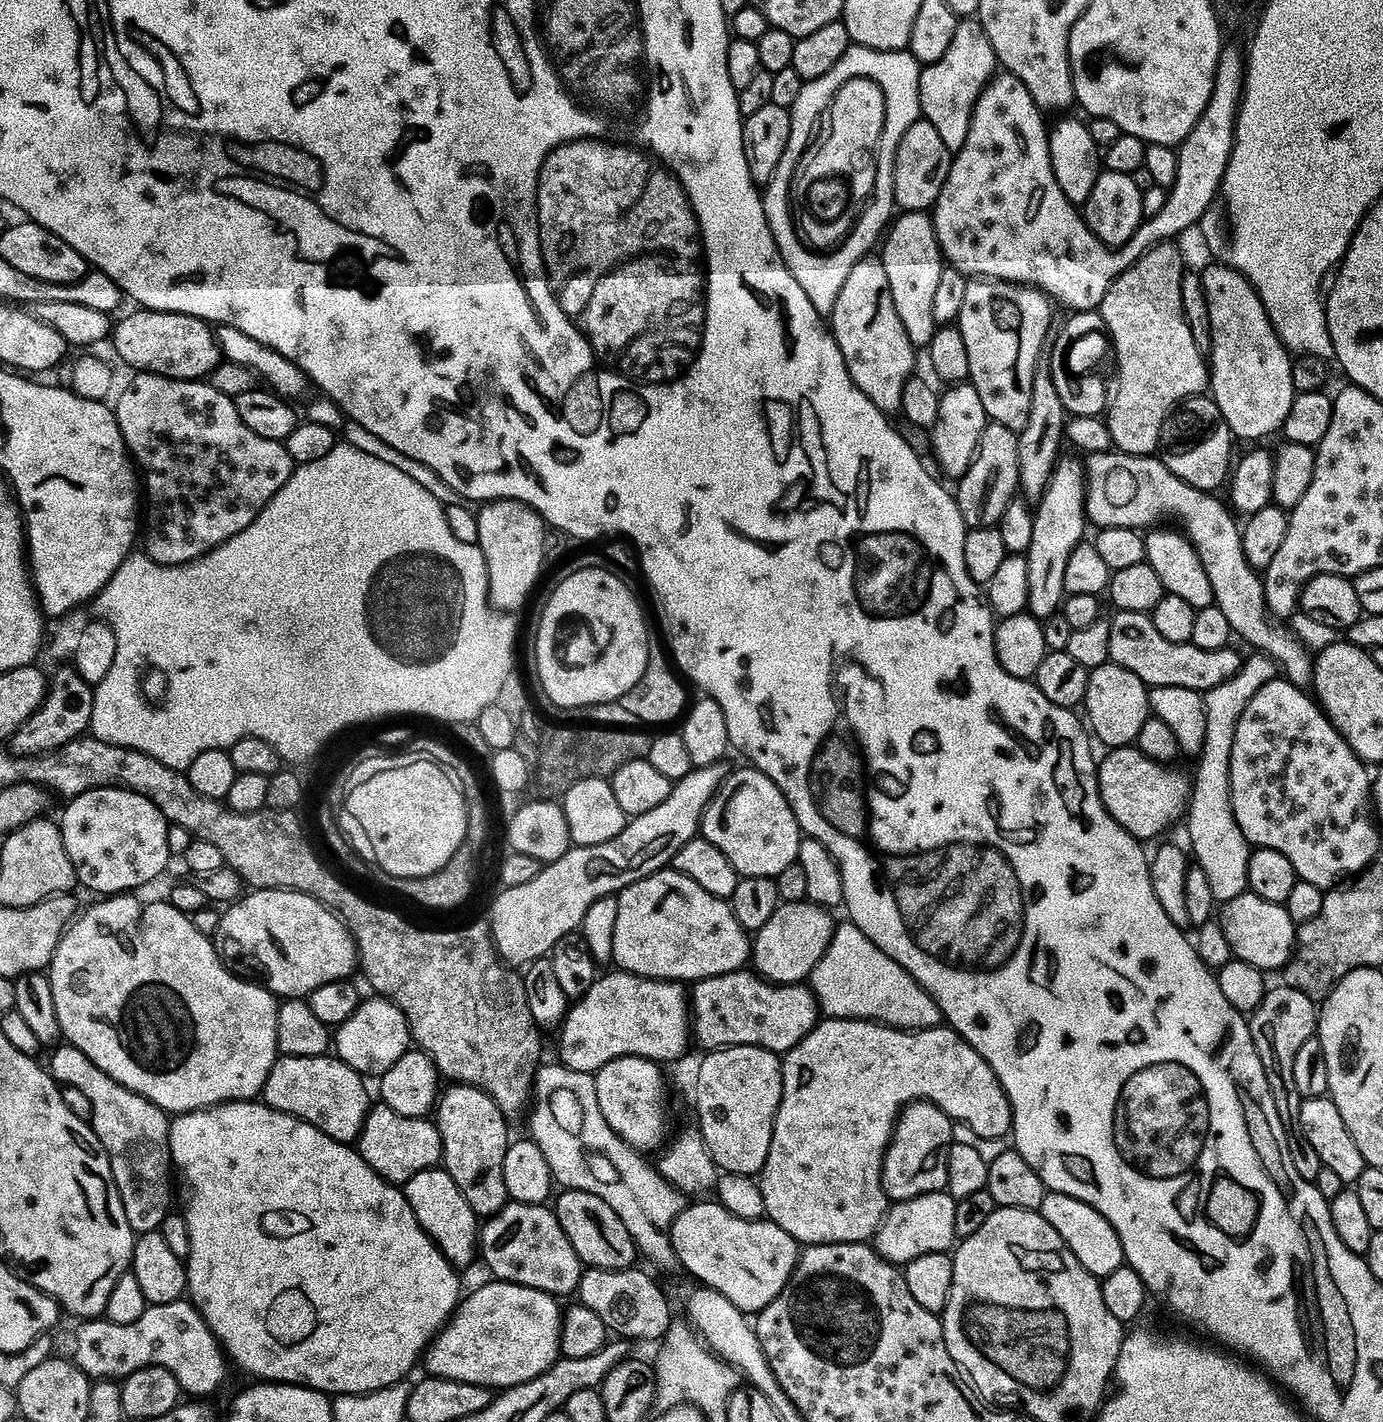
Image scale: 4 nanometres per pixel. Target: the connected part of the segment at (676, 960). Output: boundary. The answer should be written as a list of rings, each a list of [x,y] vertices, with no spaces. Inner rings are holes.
[[[663,870],[634,882],[618,899],[613,957],[623,971],[647,979],[699,982],[741,971],[747,965],[750,936],[734,918],[731,903],[707,893],[690,877]]]

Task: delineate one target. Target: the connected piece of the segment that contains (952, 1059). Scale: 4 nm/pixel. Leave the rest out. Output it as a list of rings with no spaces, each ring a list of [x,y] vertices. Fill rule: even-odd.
[[[948,964],[948,988],[952,992],[984,992],[984,996],[992,996],[996,1004],[1004,1004],[1008,1008],[1008,1016],[1020,1024],[1020,1052],[982,1052],[980,1055],[969,1046],[953,1028],[939,1026],[924,1031],[900,1031],[899,1028],[891,1028],[887,1024],[872,1023],[871,1020],[836,1020],[821,1019],[815,1030],[797,1046],[792,1048],[783,1057],[782,1067],[784,1070],[784,1100],[780,1103],[780,1113],[776,1116],[776,1136],[772,1139],[772,1153],[768,1159],[768,1165],[764,1167],[758,1183],[762,1196],[766,1202],[766,1216],[773,1224],[782,1226],[790,1238],[794,1238],[800,1245],[808,1246],[811,1240],[839,1240],[841,1244],[868,1244],[876,1236],[872,1228],[878,1232],[880,1227],[876,1224],[876,1216],[880,1216],[880,1208],[844,1208],[848,1204],[848,1196],[856,1192],[856,1196],[876,1196],[876,1160],[885,1160],[886,1153],[893,1143],[894,1133],[901,1112],[909,1105],[920,1101],[937,1104],[946,1115],[954,1118],[957,1125],[964,1125],[989,1142],[1002,1139],[1008,1132],[1013,1131],[1013,1108],[1012,1103],[999,1082],[1001,1076],[1020,1076],[1020,1064],[1024,1064],[1024,1044],[1032,1040],[1032,1032],[1040,1032],[1040,1024],[1032,1024],[1032,1004],[1020,1004],[1016,1000],[1016,988],[1008,988],[1008,984],[996,984],[996,972],[988,972],[988,968],[979,971],[973,968]]]

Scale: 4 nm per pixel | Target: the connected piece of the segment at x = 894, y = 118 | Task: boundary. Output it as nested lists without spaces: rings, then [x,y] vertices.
[[[852,44],[849,50],[838,60],[838,64],[826,72],[824,76],[803,83],[801,90],[797,94],[793,104],[790,104],[791,132],[790,141],[780,164],[780,170],[795,170],[803,165],[808,151],[806,152],[811,140],[815,139],[817,126],[823,118],[831,111],[834,98],[848,80],[854,78],[866,78],[874,76],[882,82],[886,88],[888,96],[888,106],[890,106],[890,124],[882,142],[882,149],[876,158],[875,182],[878,186],[890,186],[895,181],[894,173],[897,170],[898,149],[906,146],[907,131],[912,125],[923,119],[922,112],[922,65],[920,66],[917,58],[909,51],[887,52],[876,51],[872,47],[862,47]]]

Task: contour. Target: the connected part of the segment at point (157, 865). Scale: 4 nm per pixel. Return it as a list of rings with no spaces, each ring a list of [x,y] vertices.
[[[119,785],[91,787],[90,791],[74,799],[64,818],[60,820],[64,829],[65,842],[70,849],[77,871],[77,879],[98,896],[125,895],[134,892],[140,886],[163,877],[174,858],[172,826],[164,825],[164,852],[148,852],[136,836],[124,836],[120,828],[120,800],[124,796],[133,796],[135,791]]]

